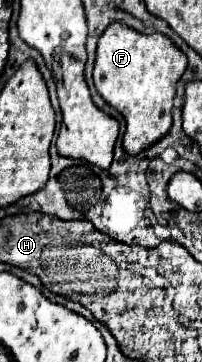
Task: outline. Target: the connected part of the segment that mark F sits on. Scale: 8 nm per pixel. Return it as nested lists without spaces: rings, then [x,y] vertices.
[[[114,21],[100,35],[94,61],[94,85],[104,101],[126,119],[126,133],[122,141],[126,153],[136,155],[168,133],[172,125],[176,81],[184,69],[186,55],[162,33],[144,35],[136,33],[136,29],[126,29],[120,21]]]

